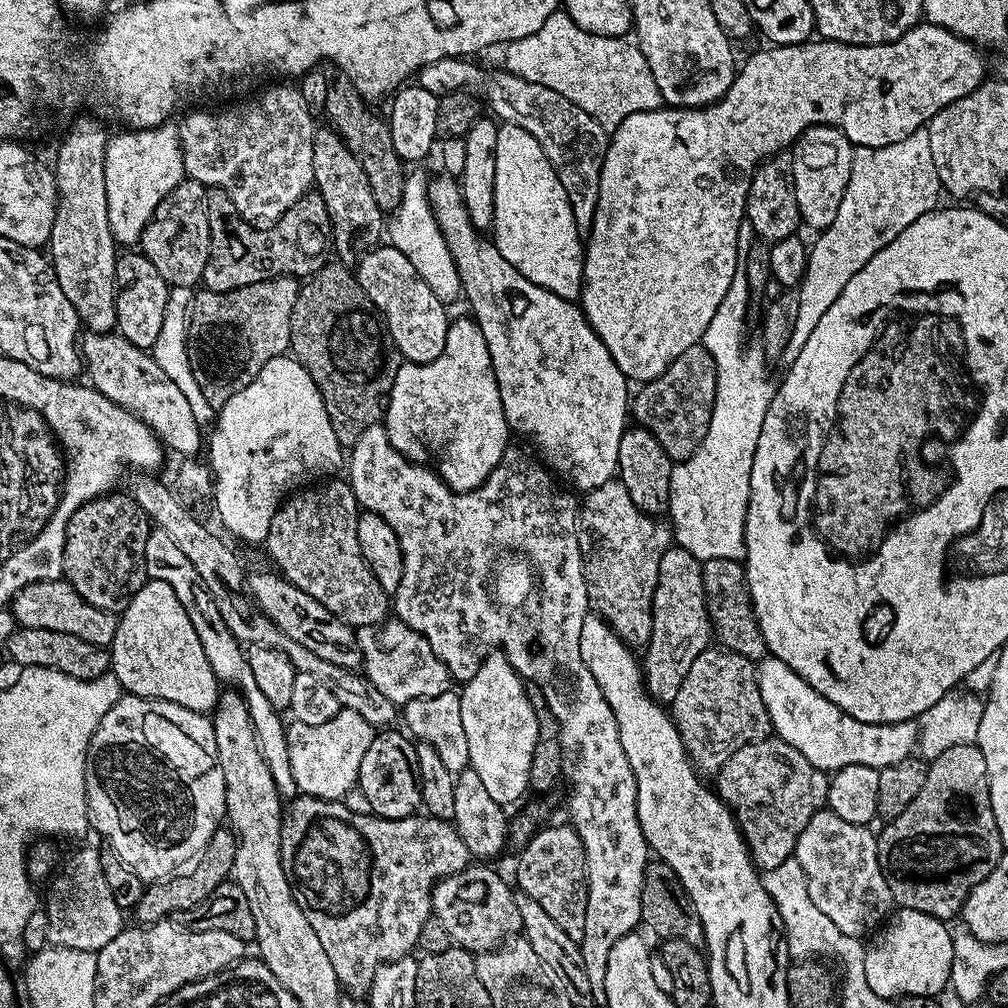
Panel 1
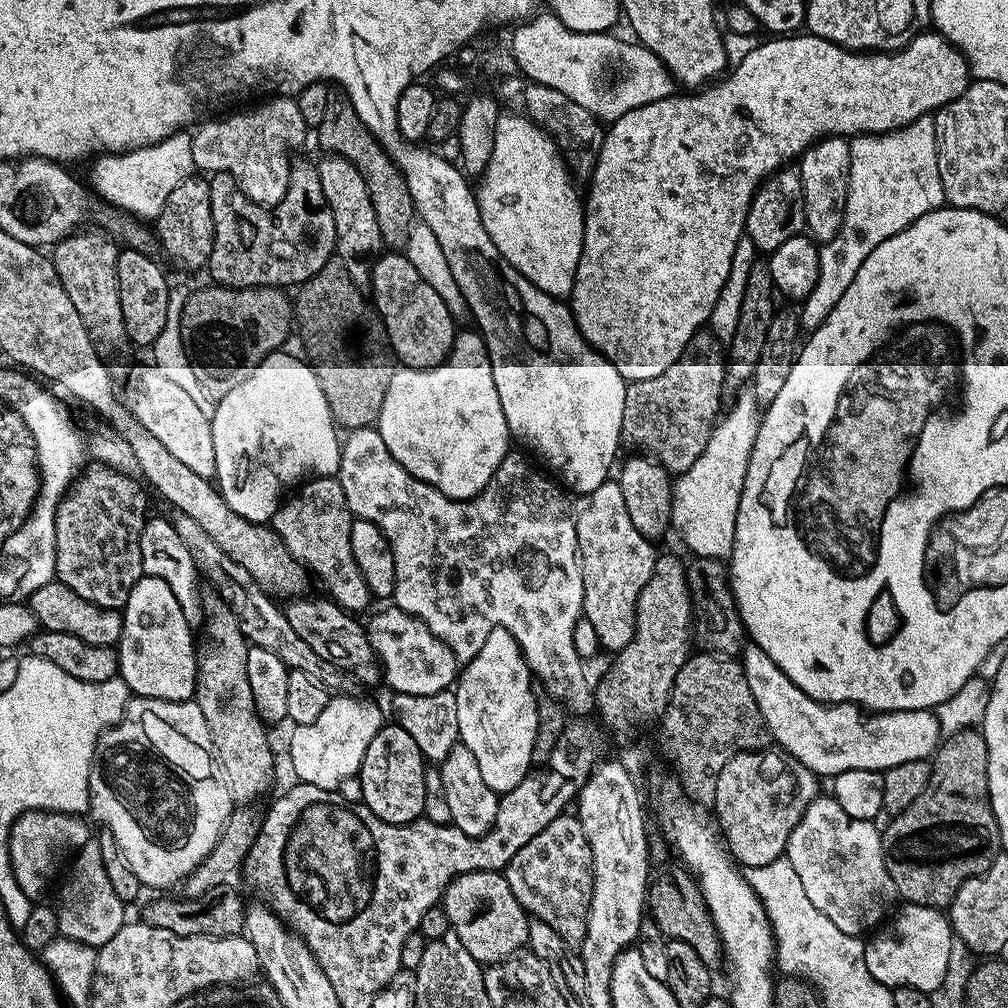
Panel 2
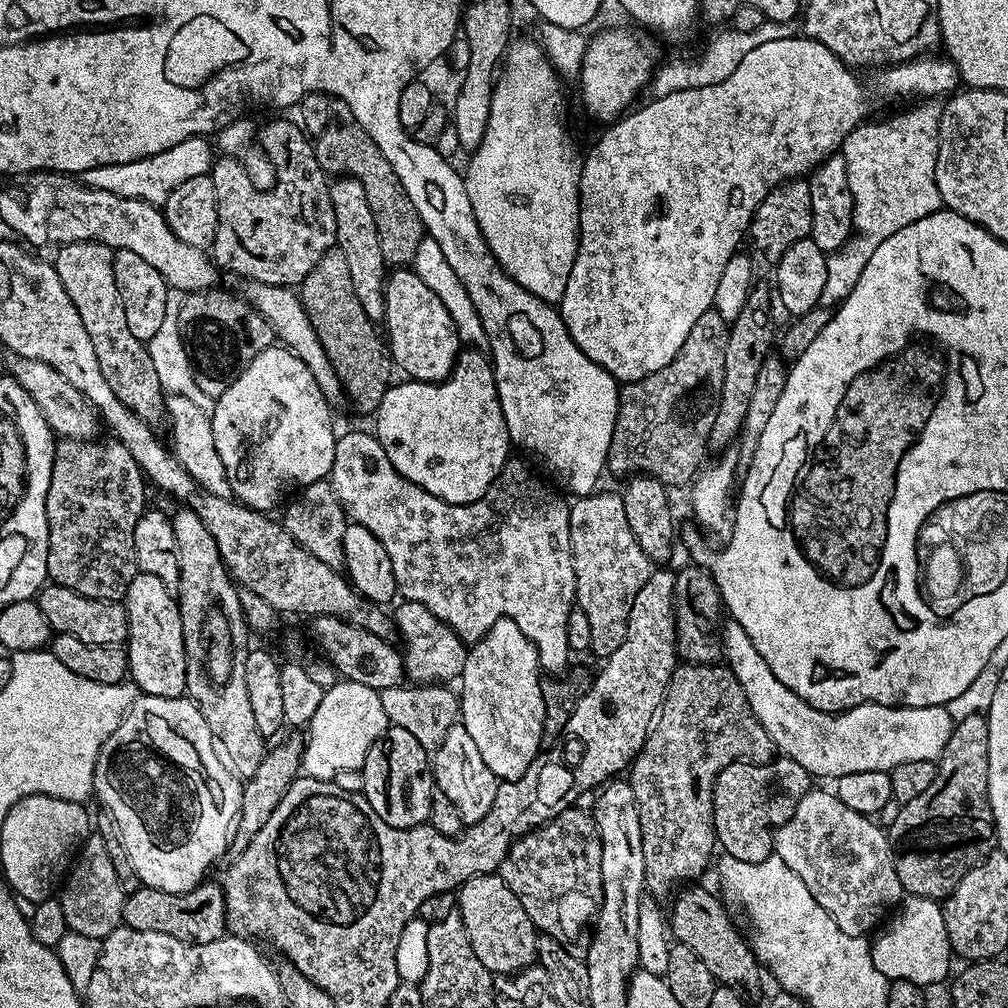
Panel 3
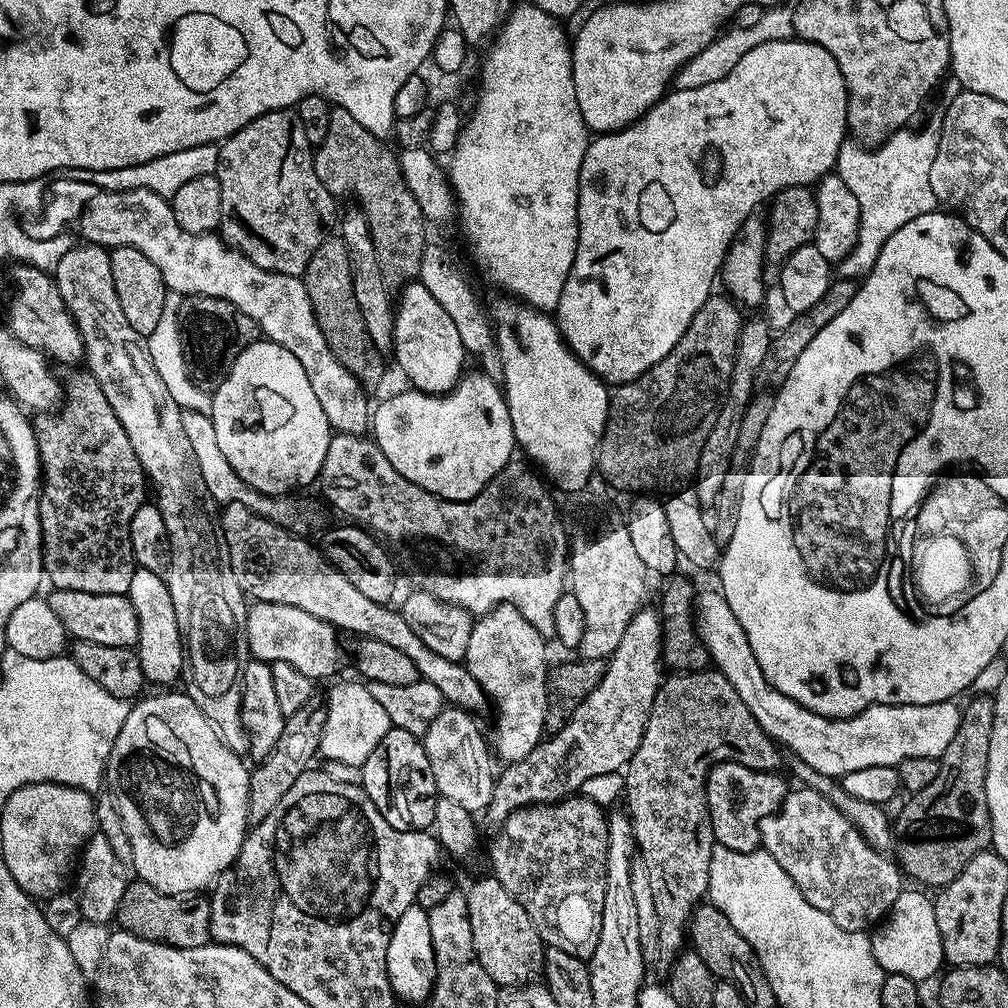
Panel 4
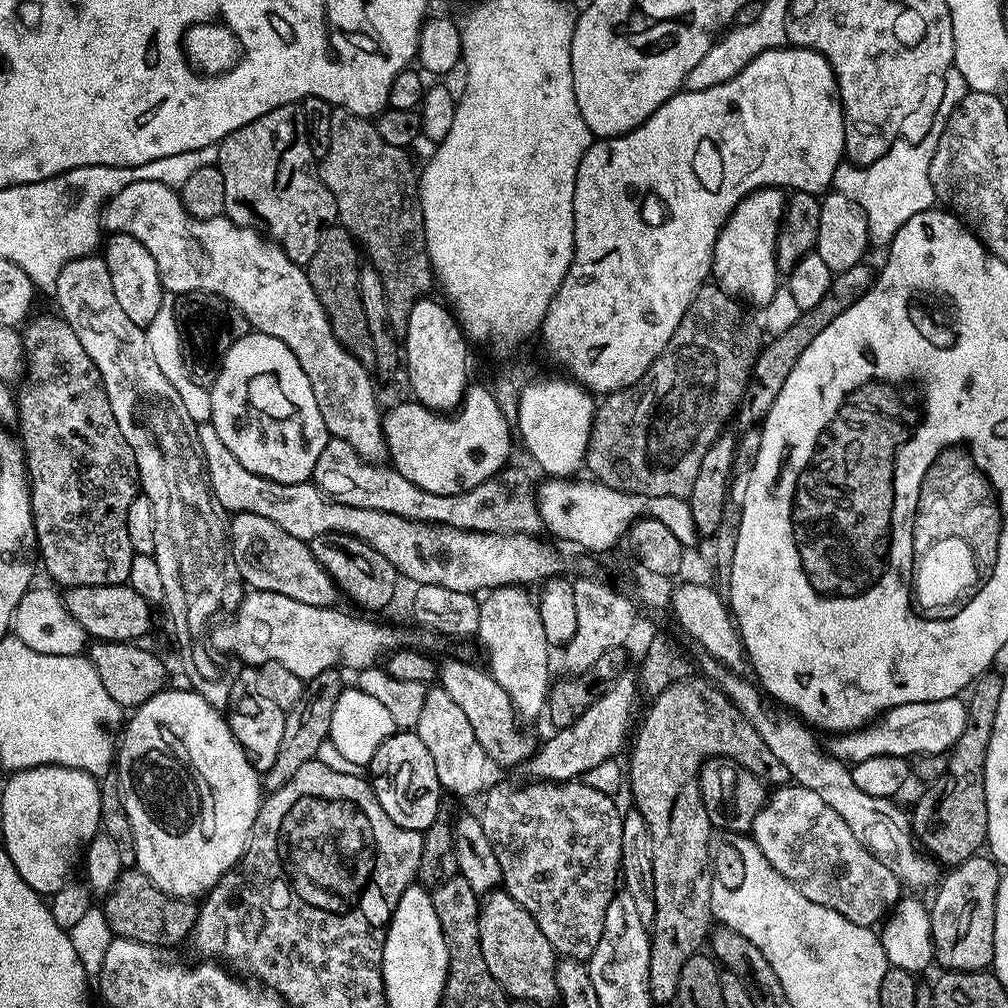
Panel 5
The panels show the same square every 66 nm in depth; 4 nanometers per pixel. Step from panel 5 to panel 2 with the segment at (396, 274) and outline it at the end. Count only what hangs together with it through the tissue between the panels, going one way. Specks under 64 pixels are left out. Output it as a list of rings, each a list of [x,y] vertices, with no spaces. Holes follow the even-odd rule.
[[[336,90],[329,95],[326,115],[315,128],[314,136],[325,148],[325,153],[346,158],[360,171],[362,178],[366,178],[366,190],[370,190],[370,202],[374,202],[378,230],[382,230],[385,245],[392,250],[403,249],[417,219],[416,208],[412,205],[410,190],[406,186],[406,178],[398,170],[396,163],[388,157],[388,151],[376,141],[374,134],[366,130],[362,118],[358,118],[358,110],[354,110],[350,98],[343,92]]]

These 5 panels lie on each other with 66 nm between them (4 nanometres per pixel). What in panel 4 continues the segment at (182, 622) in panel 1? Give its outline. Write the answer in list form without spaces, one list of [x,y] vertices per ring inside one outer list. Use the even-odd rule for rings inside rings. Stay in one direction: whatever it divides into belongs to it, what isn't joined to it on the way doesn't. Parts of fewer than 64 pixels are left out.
[[[137,567],[134,578],[130,578],[130,590],[126,594],[134,606],[134,612],[138,614],[138,642],[134,651],[140,657],[140,665],[144,671],[145,681],[149,685],[175,685],[172,683],[175,680],[179,681],[184,671],[184,643],[178,630],[178,617],[174,614],[174,602],[170,598],[167,579],[161,573],[155,572],[154,570]]]

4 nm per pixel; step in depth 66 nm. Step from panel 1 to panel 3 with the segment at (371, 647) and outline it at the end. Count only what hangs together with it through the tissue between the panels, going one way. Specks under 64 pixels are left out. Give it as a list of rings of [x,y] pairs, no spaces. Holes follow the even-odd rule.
[[[401,599],[395,608],[394,628],[397,633],[400,631],[400,636],[404,639],[402,655],[407,679],[417,684],[455,681],[468,657],[468,648],[460,635],[446,622],[434,618],[434,614],[430,614],[430,610],[418,602]]]

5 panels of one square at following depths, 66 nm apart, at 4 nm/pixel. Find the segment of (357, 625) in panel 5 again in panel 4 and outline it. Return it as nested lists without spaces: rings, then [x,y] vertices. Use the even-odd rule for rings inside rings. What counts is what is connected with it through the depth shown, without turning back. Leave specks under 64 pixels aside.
[[[278,602],[253,603],[248,610],[244,636],[248,640],[248,651],[255,659],[290,662],[294,670],[302,670],[302,674],[306,674],[314,682],[320,682],[327,676],[334,675],[344,664],[344,648],[340,645],[341,637],[337,629],[324,622],[322,618],[314,618],[314,614],[306,614],[306,610],[298,610],[298,606],[284,606]]]

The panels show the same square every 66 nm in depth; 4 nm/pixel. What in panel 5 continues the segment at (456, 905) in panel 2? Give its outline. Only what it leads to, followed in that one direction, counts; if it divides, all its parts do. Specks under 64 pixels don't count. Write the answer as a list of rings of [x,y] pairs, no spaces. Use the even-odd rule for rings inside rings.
[[[503,890],[487,893],[480,909],[480,945],[486,970],[494,974],[501,988],[513,1001],[526,1000],[534,1006],[556,1004],[560,999],[556,966],[558,953],[538,930],[538,922]]]

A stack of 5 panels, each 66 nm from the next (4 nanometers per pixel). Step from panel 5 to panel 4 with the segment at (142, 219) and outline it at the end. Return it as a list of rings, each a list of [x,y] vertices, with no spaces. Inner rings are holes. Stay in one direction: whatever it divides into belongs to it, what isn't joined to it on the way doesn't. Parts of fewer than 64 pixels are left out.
[[[56,178],[53,184],[46,192],[46,203],[43,205],[42,211],[39,213],[40,220],[36,220],[30,224],[30,231],[33,240],[55,241],[54,238],[63,230],[67,224],[76,224],[76,228],[80,231],[79,239],[81,241],[97,244],[99,248],[113,249],[122,246],[134,246],[134,250],[142,250],[142,254],[146,254],[146,258],[150,258],[150,262],[154,262],[154,266],[158,266],[158,274],[162,274],[162,282],[164,287],[170,292],[178,292],[181,297],[188,296],[213,296],[214,298],[225,299],[226,302],[232,303],[242,312],[250,317],[257,326],[257,329],[267,339],[272,340],[278,346],[282,346],[290,352],[293,360],[302,362],[302,370],[306,370],[306,378],[310,378],[310,386],[314,390],[315,396],[318,398],[319,404],[322,406],[322,414],[326,414],[328,424],[336,432],[345,432],[346,434],[354,434],[355,436],[365,435],[369,431],[372,423],[372,413],[370,411],[370,403],[368,404],[368,396],[365,385],[358,382],[358,378],[354,378],[354,374],[350,370],[346,370],[346,366],[342,366],[342,362],[338,362],[338,358],[334,358],[334,354],[330,350],[330,346],[326,342],[326,338],[322,334],[322,330],[318,326],[318,318],[314,318],[314,306],[310,306],[310,294],[306,294],[306,286],[303,279],[298,276],[287,276],[286,274],[278,274],[277,272],[267,272],[258,266],[254,266],[254,262],[250,262],[250,258],[246,258],[241,252],[224,243],[219,235],[203,232],[202,234],[190,234],[190,230],[182,230],[182,226],[178,226],[178,218],[174,214],[171,203],[165,197],[160,196],[154,190],[149,188],[128,188],[125,192],[111,192],[108,188],[99,188],[97,184],[93,184],[91,180],[73,180],[71,178]]]

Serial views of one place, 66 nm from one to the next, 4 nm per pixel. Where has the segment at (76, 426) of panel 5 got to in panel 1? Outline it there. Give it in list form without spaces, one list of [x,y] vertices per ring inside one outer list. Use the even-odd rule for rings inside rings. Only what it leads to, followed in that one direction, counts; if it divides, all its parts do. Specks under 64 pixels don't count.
[[[105,494],[88,500],[73,516],[66,530],[63,579],[68,581],[90,606],[121,613],[130,606],[130,598],[142,590],[148,578],[146,538],[150,521],[131,495]]]

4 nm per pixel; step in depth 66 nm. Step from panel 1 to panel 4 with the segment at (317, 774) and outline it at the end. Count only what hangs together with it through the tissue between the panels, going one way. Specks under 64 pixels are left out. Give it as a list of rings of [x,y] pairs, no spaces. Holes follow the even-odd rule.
[[[361,681],[358,682],[340,682],[329,692],[320,752],[322,756],[327,757],[327,761],[363,767],[366,758],[373,753],[378,742],[389,732],[391,724],[386,710],[375,701],[367,685]]]

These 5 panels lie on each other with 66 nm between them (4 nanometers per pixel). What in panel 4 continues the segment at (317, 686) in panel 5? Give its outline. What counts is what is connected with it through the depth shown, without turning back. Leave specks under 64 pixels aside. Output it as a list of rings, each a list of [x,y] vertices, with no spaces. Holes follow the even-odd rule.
[[[317,706],[303,708],[298,714],[287,717],[282,726],[282,734],[278,738],[278,746],[266,754],[266,758],[259,761],[251,769],[248,777],[248,822],[255,826],[282,802],[282,797],[286,795],[286,790],[298,782],[298,778],[303,772],[309,771],[313,767],[312,759],[317,758],[322,742],[323,724],[326,722],[327,714],[323,707]]]

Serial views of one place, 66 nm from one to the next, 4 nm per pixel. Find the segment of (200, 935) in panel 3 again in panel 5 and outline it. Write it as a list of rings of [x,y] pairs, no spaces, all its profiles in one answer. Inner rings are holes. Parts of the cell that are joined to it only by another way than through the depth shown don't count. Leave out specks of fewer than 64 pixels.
[[[139,870],[121,871],[103,900],[102,919],[107,922],[109,933],[113,937],[121,936],[163,949],[162,947],[168,948],[171,944],[180,944],[183,940],[185,943],[191,937],[192,927],[196,925],[198,908],[191,899],[166,895],[152,885],[145,872]]]

